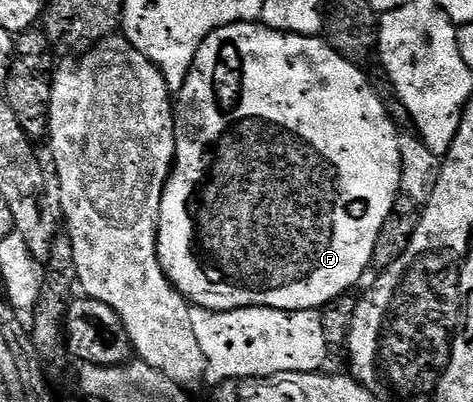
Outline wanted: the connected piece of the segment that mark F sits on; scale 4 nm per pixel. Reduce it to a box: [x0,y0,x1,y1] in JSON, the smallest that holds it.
[157,21,402,313]

